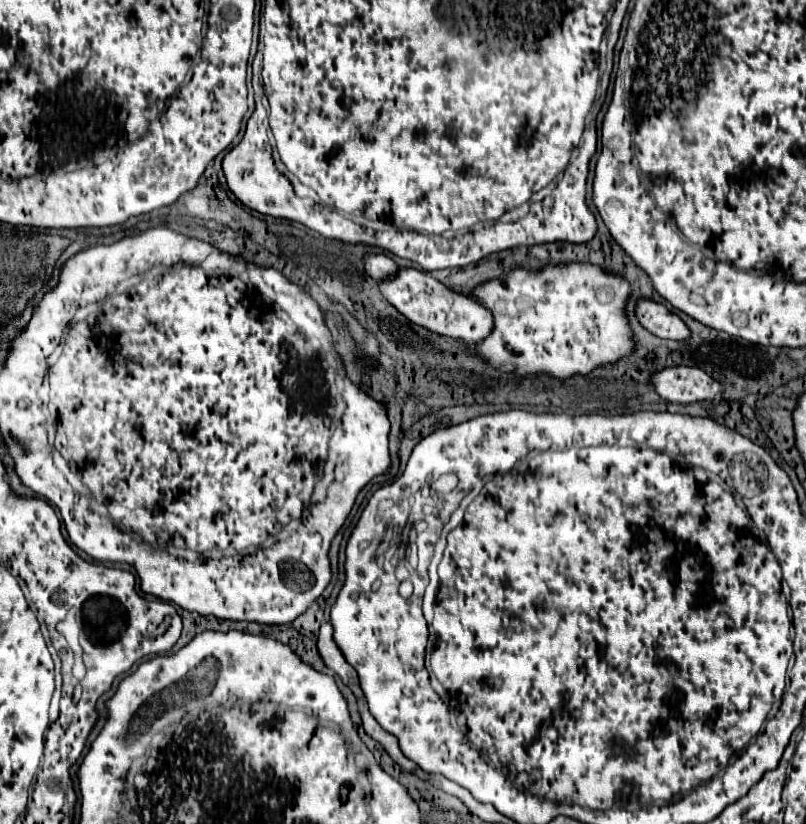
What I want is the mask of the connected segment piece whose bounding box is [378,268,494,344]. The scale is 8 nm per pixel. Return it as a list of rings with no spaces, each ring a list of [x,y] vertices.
[[[398,268],[398,272],[394,274],[392,280],[382,280],[378,286],[380,286],[380,294],[400,314],[404,314],[410,322],[414,322],[434,334],[476,344],[476,342],[482,342],[484,338],[488,338],[488,334],[492,332],[494,322],[492,322],[492,312],[488,308],[484,308],[474,298],[470,298],[462,292],[456,292],[450,286],[434,280],[428,272],[422,272],[416,268]]]

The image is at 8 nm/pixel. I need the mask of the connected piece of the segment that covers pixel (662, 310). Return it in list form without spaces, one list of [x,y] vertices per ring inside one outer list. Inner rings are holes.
[[[640,298],[636,302],[636,318],[648,332],[652,332],[658,338],[686,340],[690,336],[686,324],[660,302]]]

